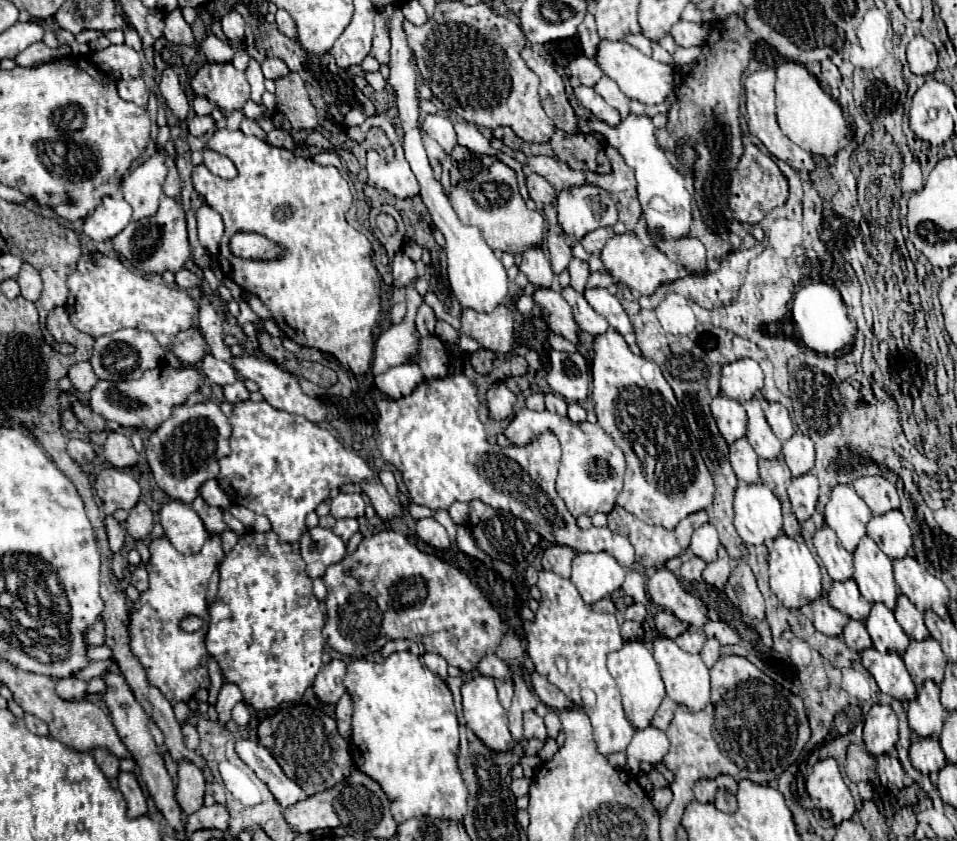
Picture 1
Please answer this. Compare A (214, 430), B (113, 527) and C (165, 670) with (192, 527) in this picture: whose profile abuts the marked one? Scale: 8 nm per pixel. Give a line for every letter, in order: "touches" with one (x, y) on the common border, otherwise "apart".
A: touches (180, 501)
B: apart
C: touches (181, 551)

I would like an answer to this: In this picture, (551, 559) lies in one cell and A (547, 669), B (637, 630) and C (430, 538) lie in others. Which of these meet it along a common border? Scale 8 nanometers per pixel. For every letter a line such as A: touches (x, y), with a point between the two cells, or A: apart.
A: touches (555, 573)
B: apart
C: apart

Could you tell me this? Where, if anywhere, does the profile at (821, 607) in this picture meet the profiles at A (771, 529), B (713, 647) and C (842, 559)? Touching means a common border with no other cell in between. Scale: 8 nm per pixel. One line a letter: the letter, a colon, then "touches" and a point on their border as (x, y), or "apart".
A: apart
B: apart
C: apart

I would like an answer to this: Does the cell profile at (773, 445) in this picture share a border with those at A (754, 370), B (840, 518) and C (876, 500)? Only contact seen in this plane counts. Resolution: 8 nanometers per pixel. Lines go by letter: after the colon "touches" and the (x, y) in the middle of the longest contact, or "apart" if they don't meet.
A: touches (750, 397)
B: apart
C: apart

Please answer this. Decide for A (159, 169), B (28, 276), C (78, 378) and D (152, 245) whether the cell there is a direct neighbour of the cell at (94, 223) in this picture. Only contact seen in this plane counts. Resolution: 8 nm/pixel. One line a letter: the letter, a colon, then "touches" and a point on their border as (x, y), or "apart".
A: touches (129, 205)
B: apart
C: apart
D: touches (119, 232)

